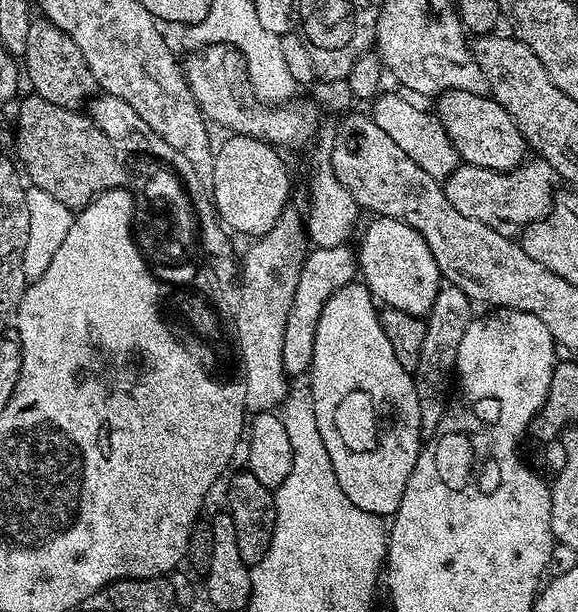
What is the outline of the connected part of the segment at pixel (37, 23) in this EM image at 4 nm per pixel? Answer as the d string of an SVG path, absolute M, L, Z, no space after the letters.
M34 20L31 24L31 30L27 32L23 70L26 75L29 73L32 93L56 106L80 107L80 102L88 103L99 90L95 76L91 76L91 68L87 68L87 60L83 60L83 52L79 52L75 40L48 20Z

